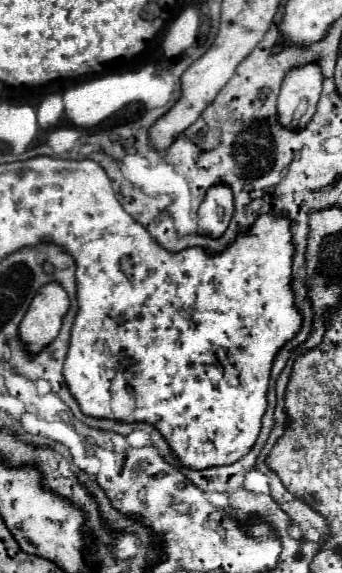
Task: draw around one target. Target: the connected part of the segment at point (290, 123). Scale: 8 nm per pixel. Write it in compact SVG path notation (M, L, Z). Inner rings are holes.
M318 65L290 69L278 95L278 121L284 129L304 129L314 111L322 89Z

